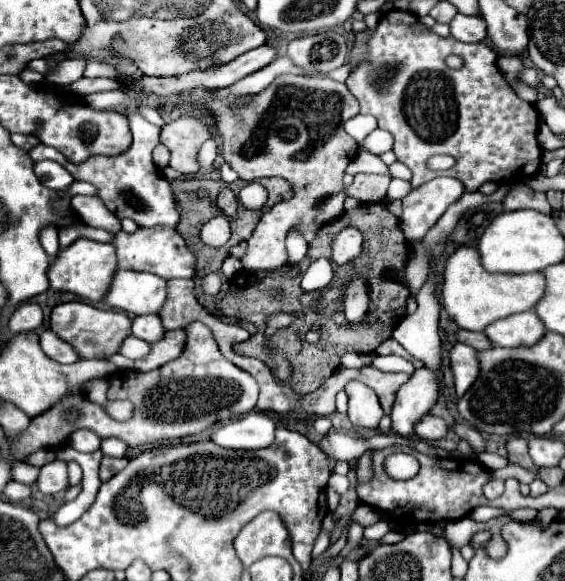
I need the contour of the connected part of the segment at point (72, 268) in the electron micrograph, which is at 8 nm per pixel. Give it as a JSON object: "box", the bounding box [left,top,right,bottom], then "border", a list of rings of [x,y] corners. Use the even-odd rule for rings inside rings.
{"box":[47,238,117,302],"border":[[[79,238],[71,246],[59,250],[57,258],[51,262],[47,270],[47,278],[51,284],[49,288],[53,292],[71,292],[71,294],[77,294],[81,298],[89,298],[95,302],[103,298],[115,270],[117,270],[117,258],[115,258],[113,246]]]}

